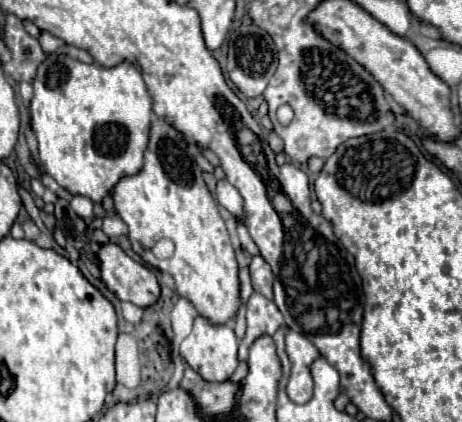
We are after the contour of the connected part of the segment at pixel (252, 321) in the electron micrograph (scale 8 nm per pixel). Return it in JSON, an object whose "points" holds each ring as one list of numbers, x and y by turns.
{"points":[[253,292,253,296,247,300,247,334,239,342,239,360,247,360,249,346,259,336,273,336,279,326,283,326,283,316,279,308,265,296]]}

